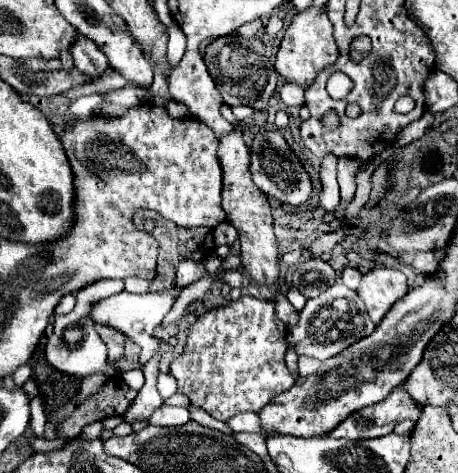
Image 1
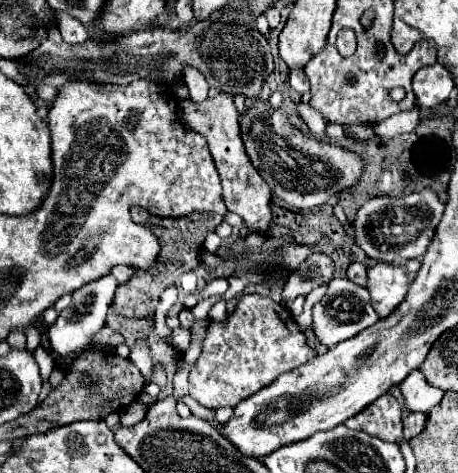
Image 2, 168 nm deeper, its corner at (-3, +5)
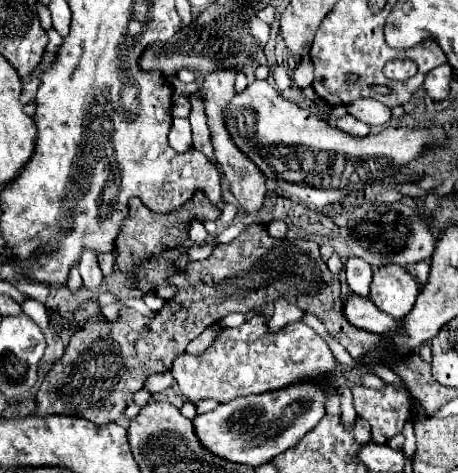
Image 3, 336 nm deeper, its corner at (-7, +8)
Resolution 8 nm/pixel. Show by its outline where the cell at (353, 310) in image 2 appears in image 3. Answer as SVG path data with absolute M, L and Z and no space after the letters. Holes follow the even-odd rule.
M349 294L343 302L343 312L347 316L347 322L359 330L367 332L387 332L395 328L395 320L381 312L371 298L363 298L357 294Z

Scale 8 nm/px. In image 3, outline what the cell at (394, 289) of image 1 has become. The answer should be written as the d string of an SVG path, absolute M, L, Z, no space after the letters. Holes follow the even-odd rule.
M387 264L373 272L369 298L395 320L403 320L411 312L417 294L419 282L403 266Z

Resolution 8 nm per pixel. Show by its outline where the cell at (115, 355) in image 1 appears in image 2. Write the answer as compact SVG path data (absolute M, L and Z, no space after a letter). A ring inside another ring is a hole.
M133 207L131 219L139 225L147 225L157 235L157 239L161 243L161 251L159 251L159 259L155 261L155 267L149 267L147 271L139 271L137 267L133 267L133 271L135 271L133 277L127 283L121 283L115 291L113 309L115 309L115 313L125 315L125 317L151 317L151 315L155 315L161 293L169 285L177 283L177 279L183 273L193 269L193 265L197 263L197 249L203 245L205 235L221 223L221 215L215 215L211 211L201 211L201 213L193 211L191 215L163 219L141 207Z

